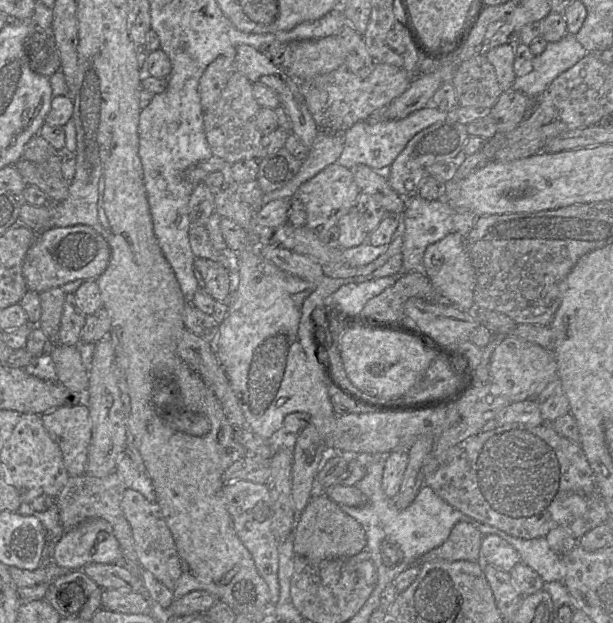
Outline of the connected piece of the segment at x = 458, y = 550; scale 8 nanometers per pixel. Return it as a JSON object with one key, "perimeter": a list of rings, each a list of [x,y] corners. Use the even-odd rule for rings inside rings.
{"perimeter":[[[456,523],[447,540],[439,547],[422,555],[417,565],[431,561],[480,561],[480,548],[484,535],[471,523]]]}

